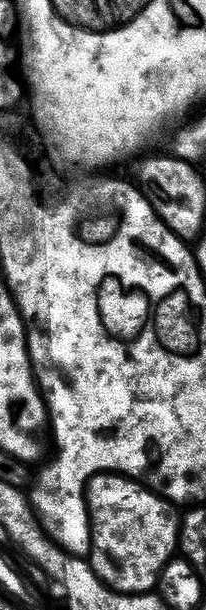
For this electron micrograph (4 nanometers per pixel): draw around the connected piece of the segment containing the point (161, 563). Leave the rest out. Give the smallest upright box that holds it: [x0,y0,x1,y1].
[83,473,182,594]

